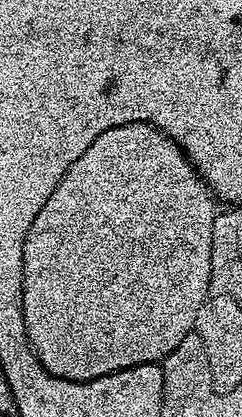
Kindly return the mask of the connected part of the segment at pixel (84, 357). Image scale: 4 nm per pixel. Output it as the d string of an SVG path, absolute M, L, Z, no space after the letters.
M121 123L115 129L107 129L107 133L99 133L99 137L95 137L95 141L91 141L91 146L87 149L87 153L83 153L83 157L75 160L71 165L71 169L67 169L63 181L59 181L59 185L55 185L55 193L51 193L51 197L47 197L47 205L43 205L43 209L39 209L39 217L35 217L35 221L31 221L31 225L27 229L27 237L23 241L23 325L25 326L29 343L33 346L33 352L36 353L40 363L55 377L70 379L76 383L90 383L93 379L110 375L116 371L130 371L131 368L138 367L144 363L157 365L162 360L165 360L179 346L180 342L187 337L185 330L188 330L189 323L192 322L193 315L196 314L198 303L201 303L206 280L210 274L209 270L211 270L211 241L213 240L215 217L218 213L219 207L215 202L213 192L201 180L201 175L194 169L193 163L186 157L181 146L172 137L166 135L164 131L159 130L158 127L152 127L149 123Z

